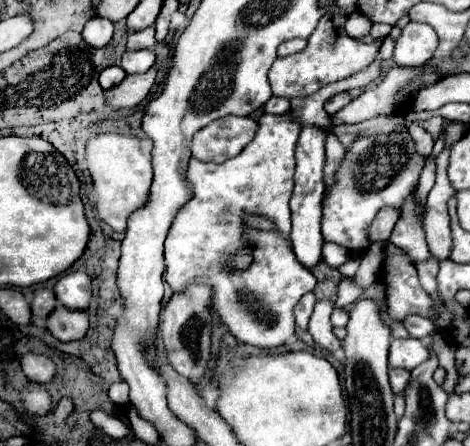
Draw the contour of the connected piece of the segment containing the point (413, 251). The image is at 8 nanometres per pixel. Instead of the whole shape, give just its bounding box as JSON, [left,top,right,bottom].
[390,196,431,264]

